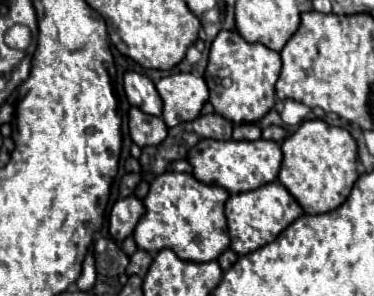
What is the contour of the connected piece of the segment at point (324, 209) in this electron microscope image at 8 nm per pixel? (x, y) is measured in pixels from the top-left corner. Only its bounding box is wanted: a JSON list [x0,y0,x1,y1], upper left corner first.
[278,119,358,215]

